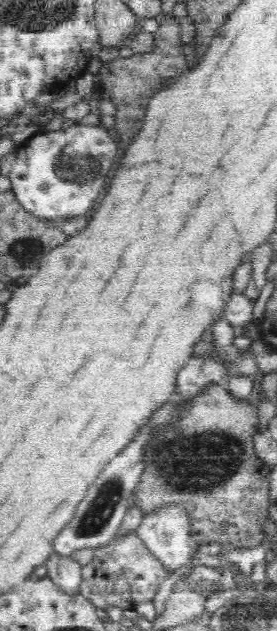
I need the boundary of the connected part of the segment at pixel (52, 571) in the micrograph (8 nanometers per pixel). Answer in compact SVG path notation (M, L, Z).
M54 553L46 560L47 575L54 584L69 595L76 595L83 577L83 567L70 556L62 557Z

